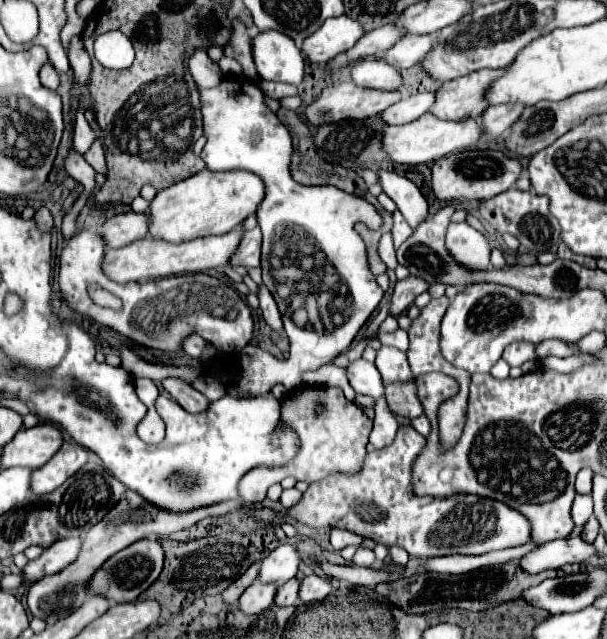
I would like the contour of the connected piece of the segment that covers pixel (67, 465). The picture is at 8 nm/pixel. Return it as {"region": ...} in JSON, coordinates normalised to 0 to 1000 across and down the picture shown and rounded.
{"region":[[[107,692],[104,701],[71,729],[51,739],[51,770],[77,773],[97,764],[143,723],[143,704],[124,692]]]}

